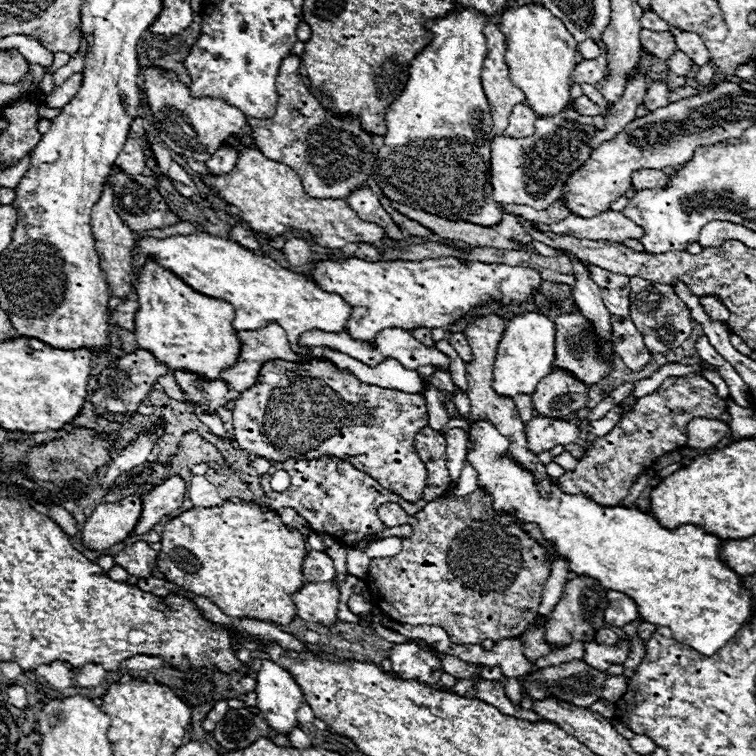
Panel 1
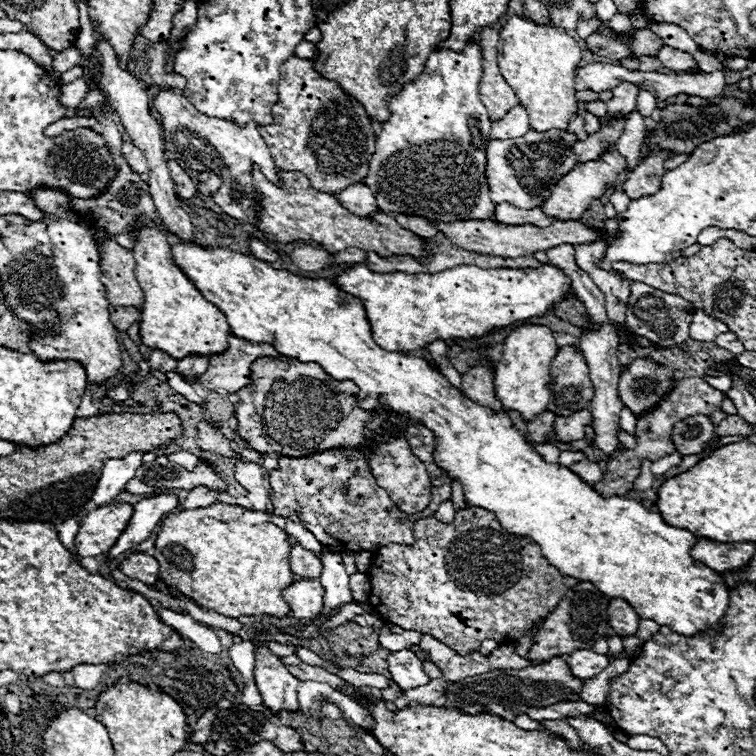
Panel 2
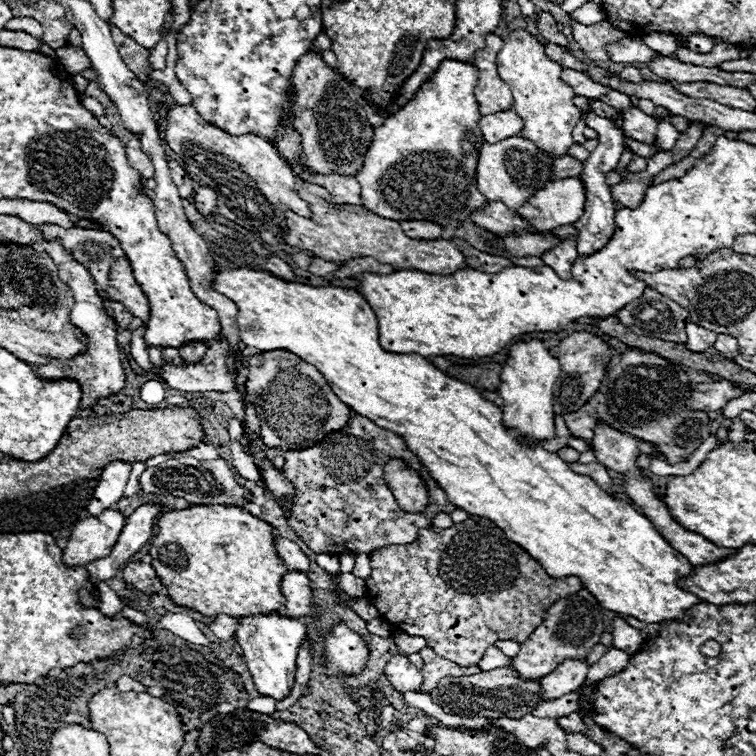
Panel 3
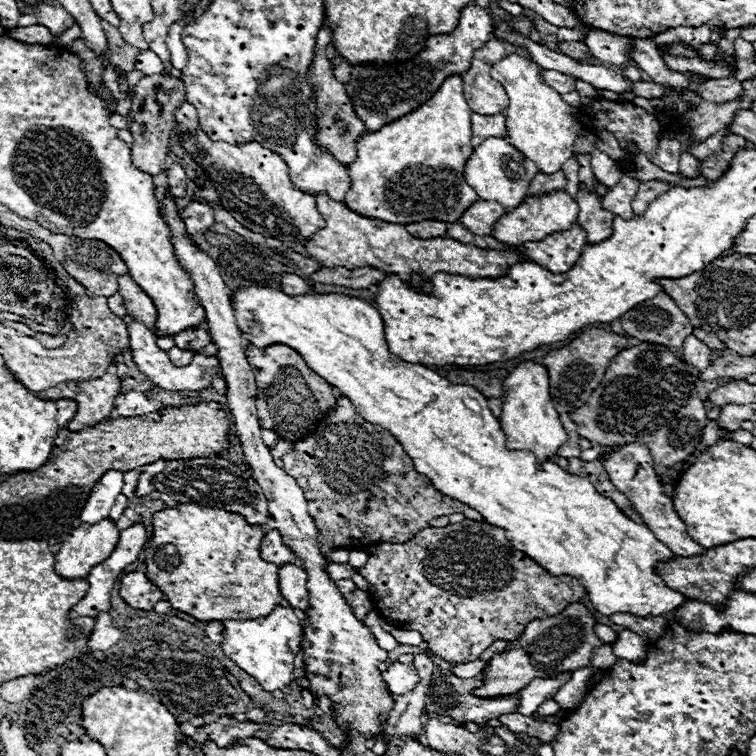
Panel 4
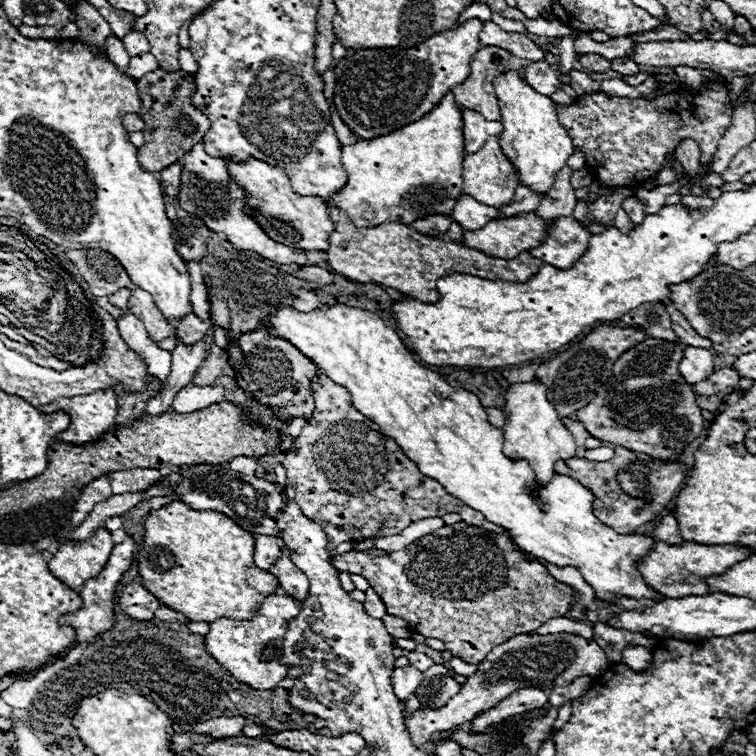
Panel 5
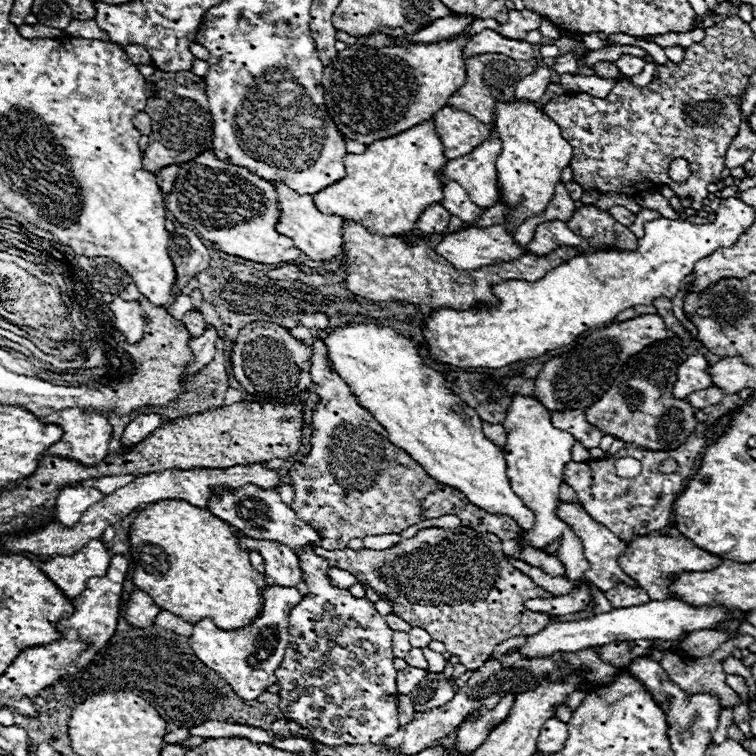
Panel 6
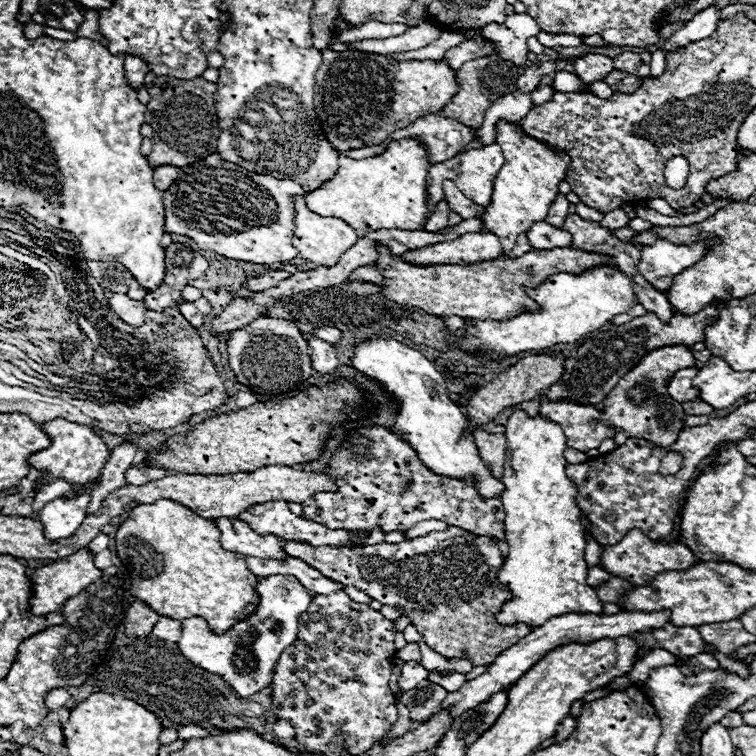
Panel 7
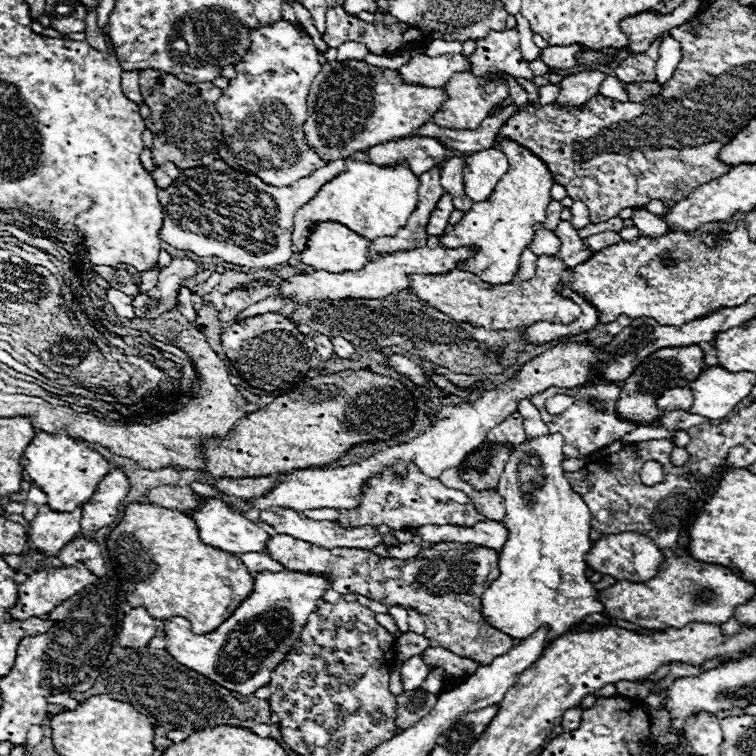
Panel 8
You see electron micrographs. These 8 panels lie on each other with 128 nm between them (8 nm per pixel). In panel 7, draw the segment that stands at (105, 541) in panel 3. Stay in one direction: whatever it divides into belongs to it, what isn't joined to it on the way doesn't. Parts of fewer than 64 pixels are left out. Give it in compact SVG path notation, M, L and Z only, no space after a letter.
M80 550L64 560L52 562L48 566L42 566L38 570L34 570L32 574L32 582L34 582L34 596L30 600L30 610L34 614L48 614L48 612L58 612L62 610L64 602L72 596L76 596L78 592L82 592L88 584L96 582L98 578L102 578L102 570L96 568L94 564L94 554L90 550Z

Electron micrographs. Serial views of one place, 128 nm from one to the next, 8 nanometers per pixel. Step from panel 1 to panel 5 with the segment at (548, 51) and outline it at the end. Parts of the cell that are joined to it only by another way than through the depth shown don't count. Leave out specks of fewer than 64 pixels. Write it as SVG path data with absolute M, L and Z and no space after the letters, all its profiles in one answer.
M506 70L496 78L496 94L502 112L504 132L500 134L500 148L508 160L520 172L520 184L530 186L534 192L548 192L554 184L556 172L566 164L568 156L574 152L572 138L558 120L556 102L548 96L532 90L524 76L516 70Z

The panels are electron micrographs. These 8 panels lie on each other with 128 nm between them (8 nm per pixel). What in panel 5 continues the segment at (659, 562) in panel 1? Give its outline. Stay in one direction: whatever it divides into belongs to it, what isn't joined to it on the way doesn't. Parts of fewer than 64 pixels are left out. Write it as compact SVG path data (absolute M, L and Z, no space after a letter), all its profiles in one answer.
M336 302L334 306L322 304L320 308L310 312L296 312L294 308L282 306L270 312L268 320L270 324L262 328L266 328L272 336L284 338L294 344L318 366L320 372L324 372L332 382L344 386L352 396L354 408L360 410L372 422L376 422L384 434L392 436L396 444L400 444L404 454L412 462L416 462L424 476L432 476L436 482L442 484L448 494L482 512L488 522L506 528L520 550L526 550L536 558L544 558L550 564L558 564L558 568L574 566L594 588L596 598L608 604L612 604L620 596L636 600L650 598L656 602L664 600L660 592L652 590L644 582L642 574L636 568L638 560L644 558L654 546L654 538L636 532L618 534L610 526L602 524L594 516L594 494L570 476L554 474L552 480L538 490L538 496L534 496L532 466L526 460L512 460L502 452L502 430L488 422L486 408L480 404L478 396L464 388L450 386L446 380L442 380L440 374L420 366L414 360L412 352L406 350L406 346L402 344L396 330L378 314Z

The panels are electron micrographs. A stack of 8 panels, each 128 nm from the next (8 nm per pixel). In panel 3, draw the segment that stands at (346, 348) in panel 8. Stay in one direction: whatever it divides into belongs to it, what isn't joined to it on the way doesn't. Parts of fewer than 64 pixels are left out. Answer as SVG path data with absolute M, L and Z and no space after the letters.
M268 256L268 258L266 258L266 270L272 272L274 276L278 276L278 278L294 280L294 272L292 272L290 266L288 266L282 258L278 258L278 256Z

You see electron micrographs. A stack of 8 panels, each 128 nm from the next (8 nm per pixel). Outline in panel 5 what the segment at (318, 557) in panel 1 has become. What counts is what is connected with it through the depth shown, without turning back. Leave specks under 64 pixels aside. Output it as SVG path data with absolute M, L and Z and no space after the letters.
M256 536L256 544L254 544L254 562L268 570L270 566L274 566L274 560L278 560L280 554L280 546L278 546L278 536Z

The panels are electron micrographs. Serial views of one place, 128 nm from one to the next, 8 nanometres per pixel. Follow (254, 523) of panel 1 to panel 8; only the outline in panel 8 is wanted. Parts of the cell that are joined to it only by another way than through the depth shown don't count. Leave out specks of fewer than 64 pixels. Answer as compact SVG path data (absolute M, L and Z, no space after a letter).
M138 502L128 504L122 520L106 540L106 550L112 568L122 578L126 600L134 608L144 606L158 620L182 616L192 622L192 630L196 634L208 634L216 630L218 624L222 624L228 616L232 616L232 612L240 606L240 602L246 600L248 594L252 594L254 590L254 578L248 572L248 568L244 568L240 556L204 544L200 538L200 530L192 518L188 518L180 510L162 508L158 504L138 504Z

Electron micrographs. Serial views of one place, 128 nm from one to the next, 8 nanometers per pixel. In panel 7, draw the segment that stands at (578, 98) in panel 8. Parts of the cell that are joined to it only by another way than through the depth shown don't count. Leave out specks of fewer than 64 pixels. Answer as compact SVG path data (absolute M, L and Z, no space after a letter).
M584 54L574 62L576 76L582 78L586 84L602 80L606 74L614 70L614 60L604 54Z

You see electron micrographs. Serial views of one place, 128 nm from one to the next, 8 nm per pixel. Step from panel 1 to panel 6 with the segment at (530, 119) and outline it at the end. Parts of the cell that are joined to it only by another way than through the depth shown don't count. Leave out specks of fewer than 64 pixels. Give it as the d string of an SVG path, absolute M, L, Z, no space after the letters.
M444 106L440 112L436 112L434 120L436 130L446 148L446 158L450 160L472 152L492 134L490 124L482 124L474 116L468 116L466 112L460 112L450 106Z

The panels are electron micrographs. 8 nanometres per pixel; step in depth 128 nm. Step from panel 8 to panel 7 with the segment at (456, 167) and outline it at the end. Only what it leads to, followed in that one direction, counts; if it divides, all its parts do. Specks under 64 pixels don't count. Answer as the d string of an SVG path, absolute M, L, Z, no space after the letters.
M444 180L444 200L448 202L450 210L460 214L462 218L474 218L480 212L480 206L466 198L452 180Z

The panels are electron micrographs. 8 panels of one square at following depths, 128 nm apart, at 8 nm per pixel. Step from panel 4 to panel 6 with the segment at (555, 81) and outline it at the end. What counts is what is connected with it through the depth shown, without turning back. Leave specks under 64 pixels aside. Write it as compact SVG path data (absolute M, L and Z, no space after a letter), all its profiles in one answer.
M538 60L538 66L534 68L532 74L524 76L514 90L514 98L516 100L530 100L530 102L538 102L542 98L542 94L546 92L548 84L550 84L550 74L552 70L544 64L544 60Z

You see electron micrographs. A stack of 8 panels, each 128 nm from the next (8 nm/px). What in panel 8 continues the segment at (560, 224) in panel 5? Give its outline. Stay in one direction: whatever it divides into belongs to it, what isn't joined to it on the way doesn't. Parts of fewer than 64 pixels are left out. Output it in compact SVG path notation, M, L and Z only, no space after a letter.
M536 224L532 244L528 246L536 256L554 256L560 250L560 240L552 230L546 230L542 224Z

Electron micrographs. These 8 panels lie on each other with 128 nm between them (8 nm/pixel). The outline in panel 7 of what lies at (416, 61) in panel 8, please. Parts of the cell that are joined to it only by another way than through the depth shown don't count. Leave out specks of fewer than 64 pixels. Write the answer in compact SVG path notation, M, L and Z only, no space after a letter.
M478 34L476 38L466 40L466 42L462 42L462 44L454 46L454 48L450 48L450 50L446 52L446 56L444 56L444 58L448 60L450 68L458 70L464 62L474 60L474 58L480 58L480 56L490 56L494 50L496 50L496 48L494 48L494 44L492 44L490 40L486 40L484 36L480 36L480 34Z

